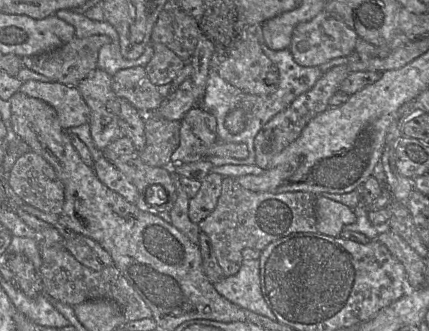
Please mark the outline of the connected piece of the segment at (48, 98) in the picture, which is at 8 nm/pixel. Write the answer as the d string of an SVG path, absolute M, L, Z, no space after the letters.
M28 80L22 83L19 91L51 105L56 110L61 127L66 131L89 123L91 111L77 86Z

